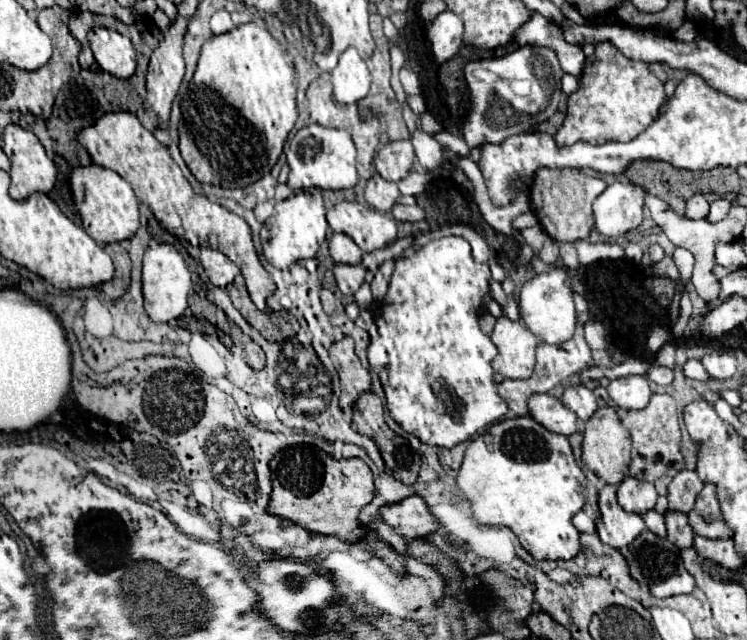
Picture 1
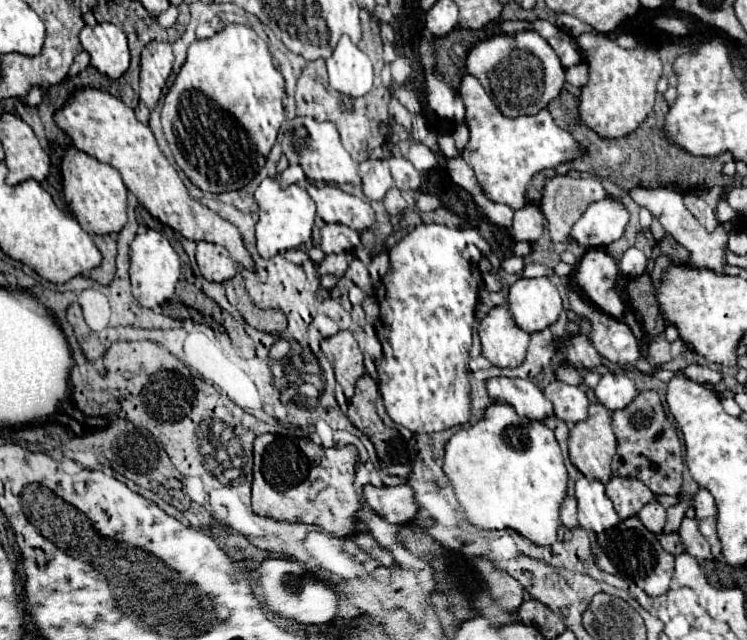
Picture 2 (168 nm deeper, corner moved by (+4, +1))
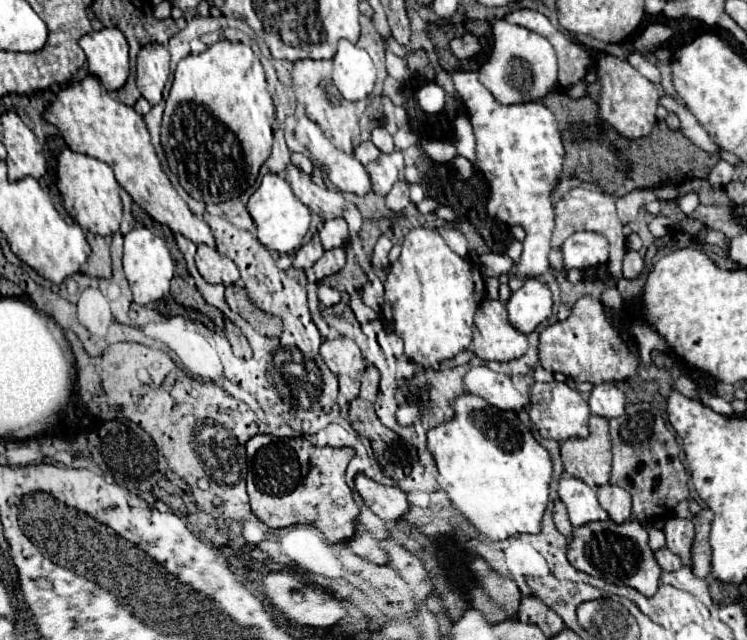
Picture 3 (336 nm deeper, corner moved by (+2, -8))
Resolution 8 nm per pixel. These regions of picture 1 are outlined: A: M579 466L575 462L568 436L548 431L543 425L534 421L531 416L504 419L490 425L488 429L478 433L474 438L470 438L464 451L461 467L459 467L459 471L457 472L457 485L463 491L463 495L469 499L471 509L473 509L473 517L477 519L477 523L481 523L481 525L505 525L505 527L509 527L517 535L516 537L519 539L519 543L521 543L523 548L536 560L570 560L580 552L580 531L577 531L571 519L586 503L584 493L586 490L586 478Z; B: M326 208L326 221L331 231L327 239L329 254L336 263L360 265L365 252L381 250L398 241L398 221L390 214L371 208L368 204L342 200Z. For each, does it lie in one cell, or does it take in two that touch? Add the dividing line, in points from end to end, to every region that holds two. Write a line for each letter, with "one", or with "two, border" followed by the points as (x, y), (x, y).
A: one
B: two, border (331, 232), (344, 232), (364, 252)

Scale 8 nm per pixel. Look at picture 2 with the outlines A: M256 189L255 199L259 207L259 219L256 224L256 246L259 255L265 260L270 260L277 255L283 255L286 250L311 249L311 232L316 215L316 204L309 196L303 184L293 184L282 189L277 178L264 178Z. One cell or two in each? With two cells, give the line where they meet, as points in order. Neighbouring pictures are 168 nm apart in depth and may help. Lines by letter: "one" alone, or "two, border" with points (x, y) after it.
A: one

